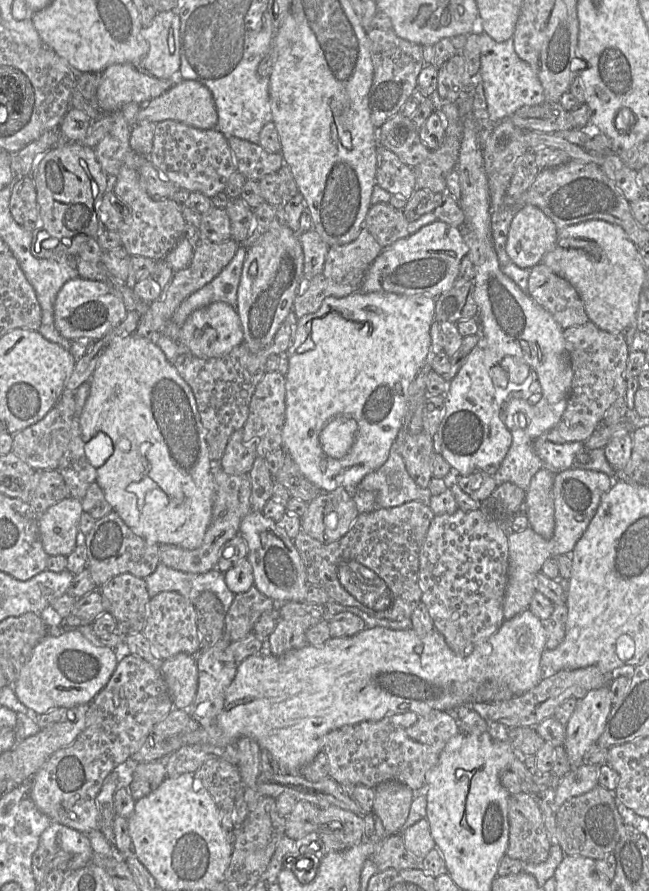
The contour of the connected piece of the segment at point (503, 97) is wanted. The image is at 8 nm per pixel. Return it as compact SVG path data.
M484 30L479 34L480 70L487 111L496 125L508 119L524 106L539 105L545 101L543 86L531 66L523 61L514 49L514 39L496 42Z

